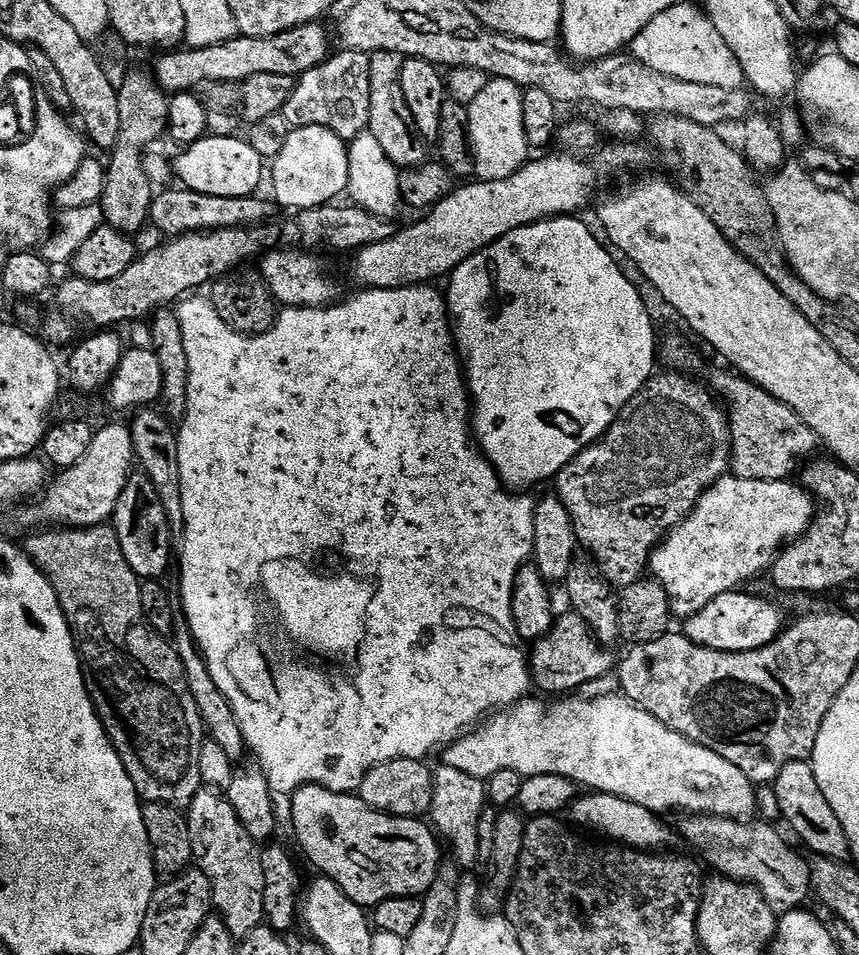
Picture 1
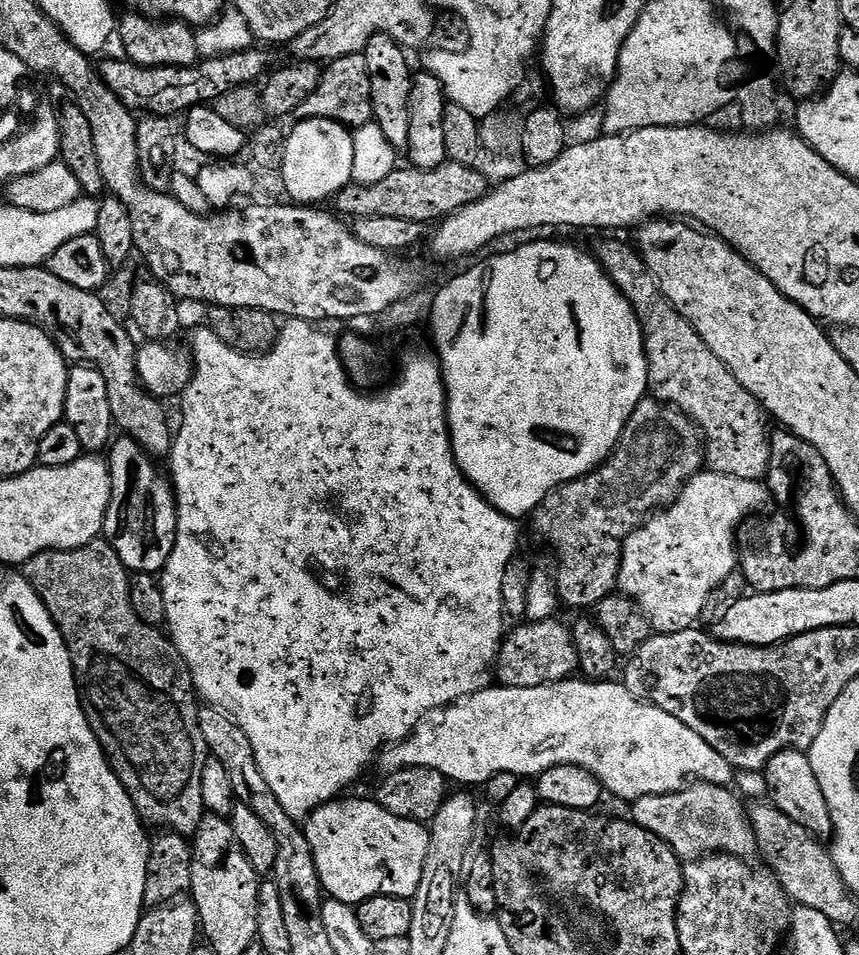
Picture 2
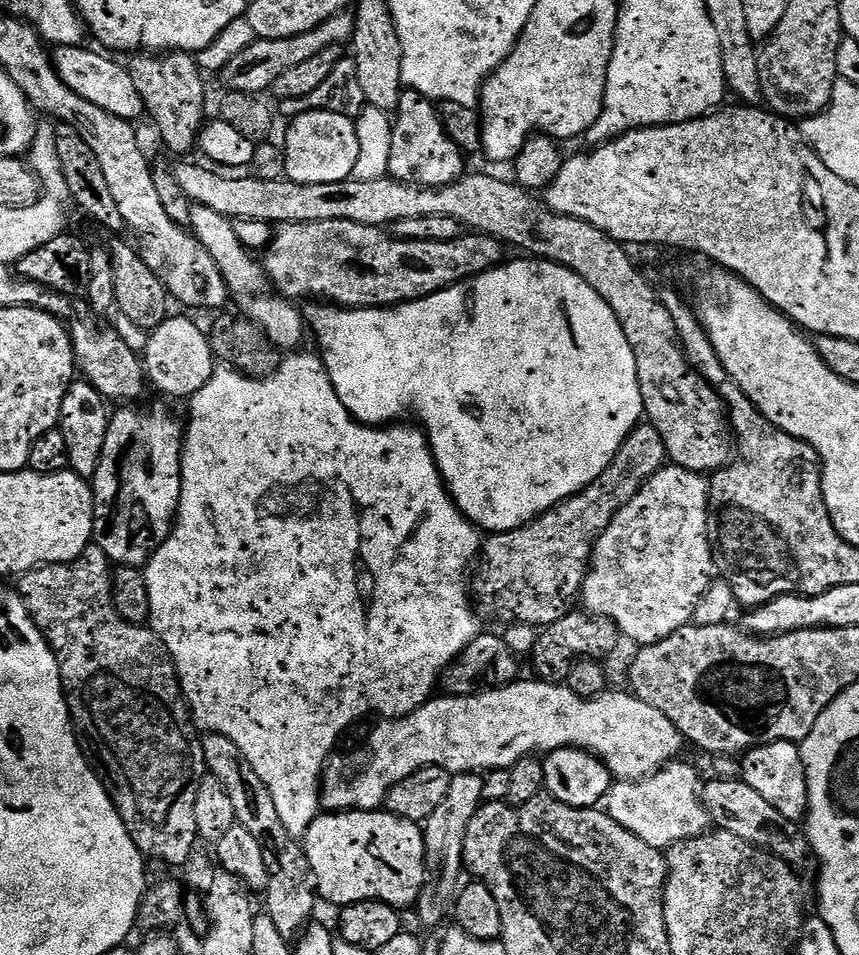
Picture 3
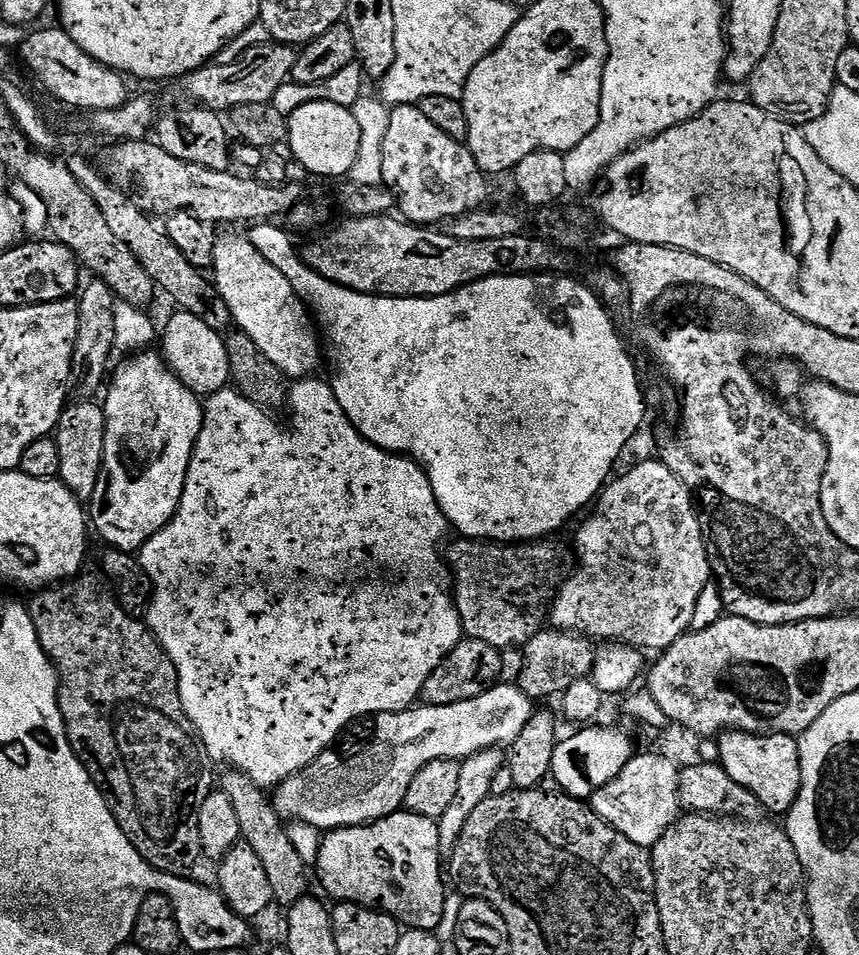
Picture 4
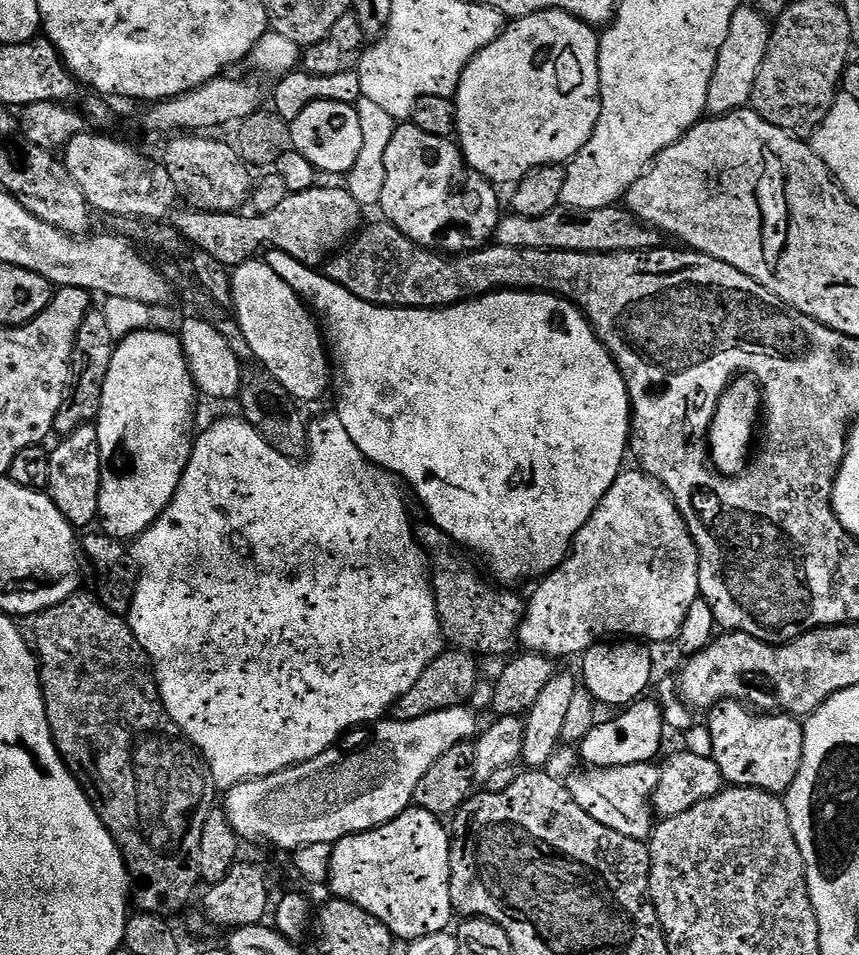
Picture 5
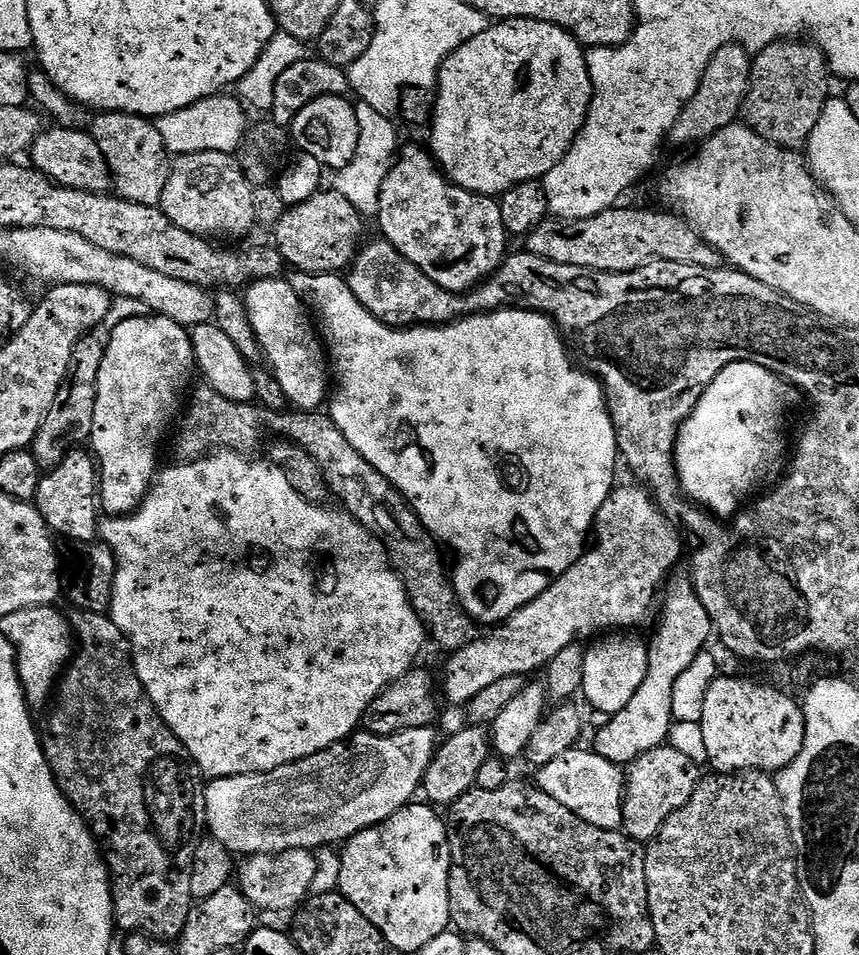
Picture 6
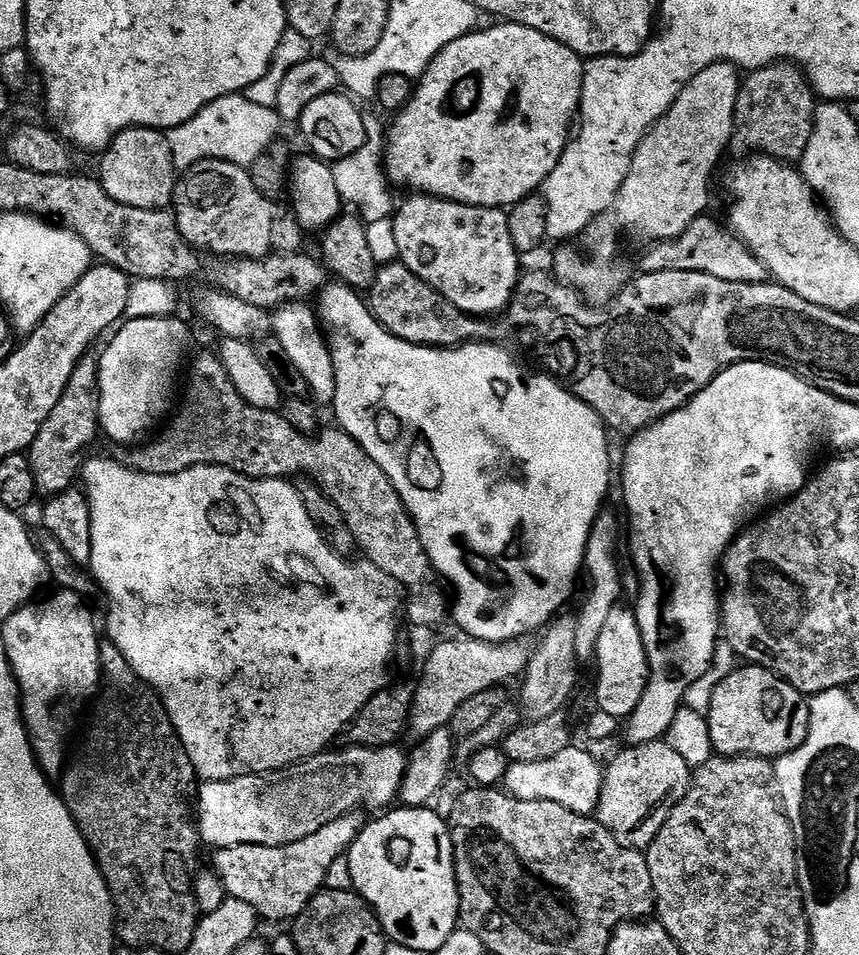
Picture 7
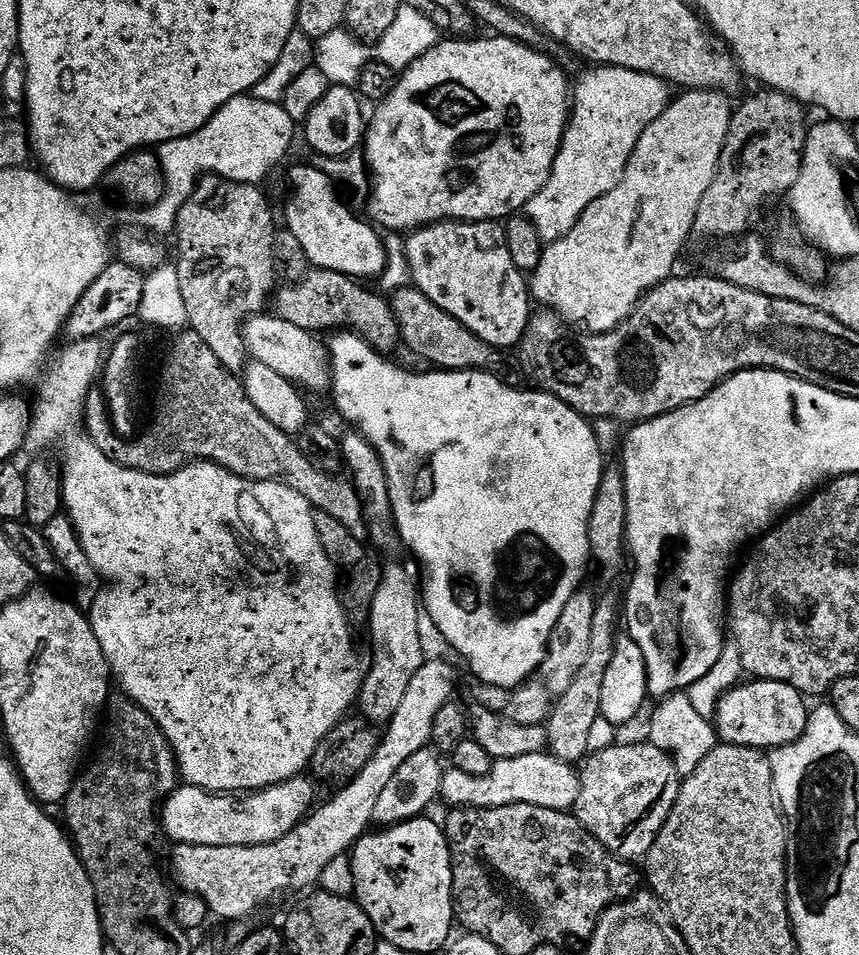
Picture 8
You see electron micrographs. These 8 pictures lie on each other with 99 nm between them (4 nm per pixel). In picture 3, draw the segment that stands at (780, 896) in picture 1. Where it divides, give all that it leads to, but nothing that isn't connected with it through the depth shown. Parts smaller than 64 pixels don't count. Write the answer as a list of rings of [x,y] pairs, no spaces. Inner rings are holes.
[[[673,762],[660,771],[647,776],[645,780],[622,780],[613,783],[606,797],[606,811],[630,834],[638,834],[644,842],[650,842],[650,846],[667,850],[673,848],[679,840],[689,840],[695,836],[702,836],[710,828],[710,817],[702,799],[702,779],[688,764]]]

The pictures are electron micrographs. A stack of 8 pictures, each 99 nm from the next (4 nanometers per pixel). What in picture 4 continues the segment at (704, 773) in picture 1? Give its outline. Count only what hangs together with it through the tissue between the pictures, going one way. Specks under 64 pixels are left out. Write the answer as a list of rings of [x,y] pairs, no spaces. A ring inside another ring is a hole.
[[[500,682],[488,689],[478,698],[466,702],[454,702],[450,706],[413,706],[404,712],[381,712],[375,717],[376,729],[372,732],[372,741],[361,752],[353,756],[339,756],[336,750],[318,754],[301,772],[281,780],[275,785],[270,801],[277,815],[285,821],[301,820],[301,825],[312,830],[335,830],[338,828],[356,828],[360,824],[372,824],[392,816],[404,808],[406,789],[414,782],[414,774],[435,760],[465,760],[475,752],[487,748],[511,746],[514,738],[522,734],[522,726],[530,722],[534,711],[534,702],[515,683]]]

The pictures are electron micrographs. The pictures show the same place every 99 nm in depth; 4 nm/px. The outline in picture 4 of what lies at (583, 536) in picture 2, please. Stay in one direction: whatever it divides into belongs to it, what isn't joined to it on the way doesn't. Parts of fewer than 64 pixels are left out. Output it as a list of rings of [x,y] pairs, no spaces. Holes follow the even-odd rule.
[[[456,538],[456,541],[453,542],[452,545],[449,543],[446,548],[446,568],[448,571],[448,568],[450,571],[452,571],[452,588],[450,584],[450,592],[451,595],[454,597],[456,602],[456,609],[458,610],[458,614],[460,615],[460,625],[464,627],[464,636],[467,637],[467,639],[470,640],[477,640],[478,642],[486,642],[490,646],[494,646],[495,648],[499,648],[501,650],[505,648],[519,648],[523,649],[525,644],[528,644],[530,642],[530,638],[534,638],[538,635],[539,632],[545,631],[546,628],[546,621],[549,619],[550,616],[550,609],[552,606],[553,599],[557,592],[560,590],[561,584],[564,583],[566,579],[566,568],[564,572],[564,548],[560,544],[555,544],[555,539],[552,538],[545,538],[543,540],[534,540],[526,544],[494,544],[486,540],[469,540],[467,538]]]

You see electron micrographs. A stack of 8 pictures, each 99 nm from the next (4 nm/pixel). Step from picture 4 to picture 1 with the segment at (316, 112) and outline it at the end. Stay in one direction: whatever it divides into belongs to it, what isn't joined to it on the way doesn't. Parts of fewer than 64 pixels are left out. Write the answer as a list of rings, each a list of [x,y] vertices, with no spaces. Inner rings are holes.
[[[322,126],[293,128],[285,135],[284,145],[271,169],[274,172],[274,200],[277,205],[291,210],[320,208],[331,204],[348,191],[349,145],[330,130]]]

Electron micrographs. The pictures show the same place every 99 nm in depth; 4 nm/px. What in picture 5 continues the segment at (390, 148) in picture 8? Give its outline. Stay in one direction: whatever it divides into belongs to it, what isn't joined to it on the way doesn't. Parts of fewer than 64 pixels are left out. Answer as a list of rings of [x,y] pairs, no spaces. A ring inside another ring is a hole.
[[[546,10],[545,12],[531,12],[528,16],[521,16],[513,19],[511,23],[501,32],[499,38],[490,42],[473,58],[466,66],[462,78],[456,87],[454,103],[456,106],[456,136],[460,145],[460,153],[464,156],[464,161],[468,167],[476,171],[477,176],[483,176],[494,186],[508,184],[514,186],[526,174],[530,174],[536,168],[546,168],[549,166],[564,166],[568,161],[573,160],[590,142],[594,130],[598,126],[600,117],[600,75],[598,74],[598,50],[600,49],[600,37],[597,29],[593,25],[582,22],[562,10]]]

